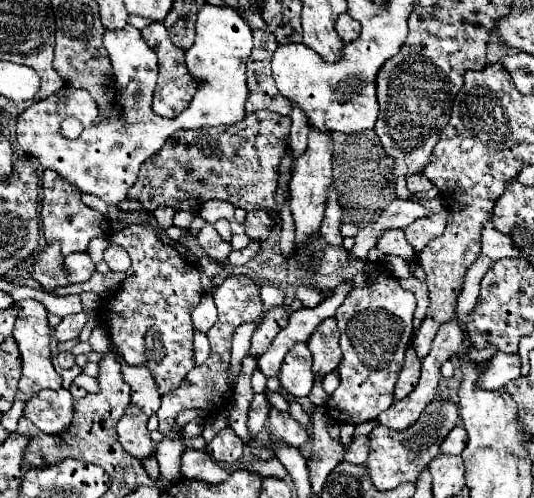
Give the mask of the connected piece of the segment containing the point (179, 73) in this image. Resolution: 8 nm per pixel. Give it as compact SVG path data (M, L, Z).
M153 22L153 24L149 24L147 28L141 30L141 34L143 34L145 42L147 42L147 44L157 52L157 56L159 56L159 82L157 82L157 88L155 88L155 94L153 94L153 104L151 104L151 108L155 108L155 114L159 114L161 118L175 118L175 116L179 116L179 114L189 106L189 102L191 102L191 98L193 98L193 94L195 94L195 90L197 90L195 80L187 74L187 68L185 68L185 64L183 64L183 56L185 56L185 54L183 54L183 50L179 50L179 48L171 42L171 38L169 38L169 34L167 34L163 22Z

